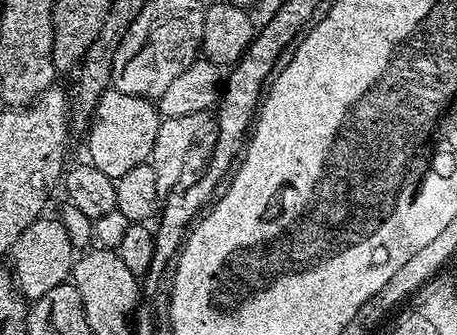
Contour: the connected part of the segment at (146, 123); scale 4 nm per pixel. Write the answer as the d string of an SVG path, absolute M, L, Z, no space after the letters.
M109 87L102 99L98 99L98 107L88 123L87 160L98 167L102 175L110 175L114 179L126 175L126 171L145 164L151 158L161 120L159 108L149 98L126 95Z

